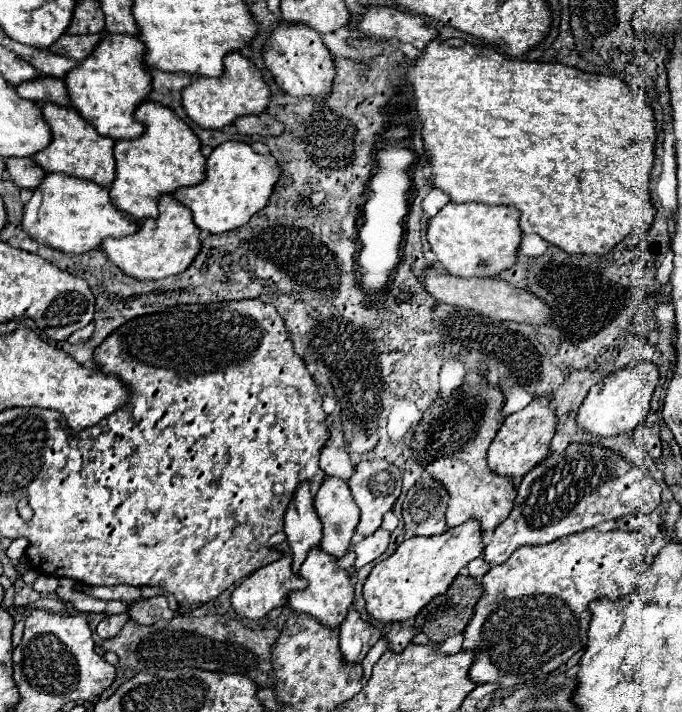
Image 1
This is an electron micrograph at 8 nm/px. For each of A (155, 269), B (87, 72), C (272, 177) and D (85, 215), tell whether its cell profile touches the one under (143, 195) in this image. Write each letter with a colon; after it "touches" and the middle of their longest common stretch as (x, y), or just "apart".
A: touches (157, 207)
B: touches (138, 120)
C: touches (195, 184)
D: touches (119, 208)

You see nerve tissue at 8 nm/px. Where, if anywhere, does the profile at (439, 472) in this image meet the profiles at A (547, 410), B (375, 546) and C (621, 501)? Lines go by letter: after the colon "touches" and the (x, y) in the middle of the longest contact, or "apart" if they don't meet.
A: touches (487, 456)
B: apart
C: touches (510, 511)

